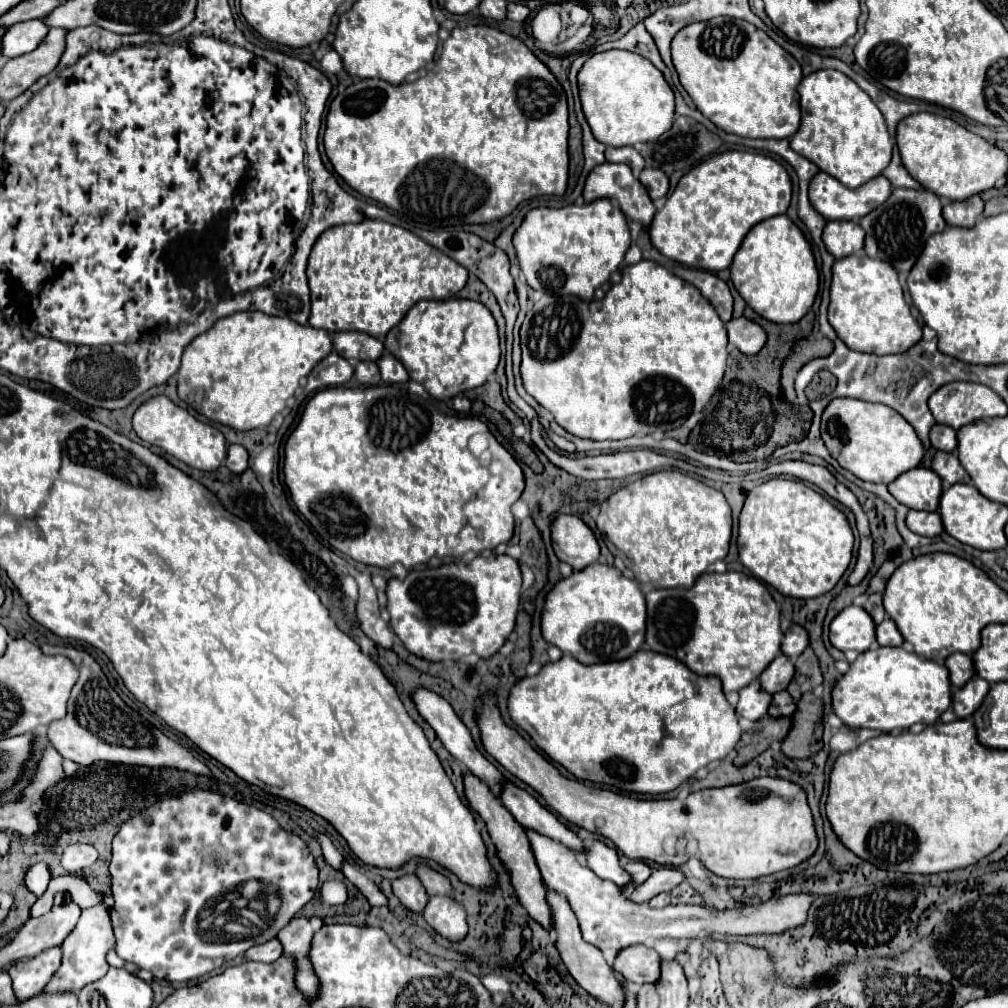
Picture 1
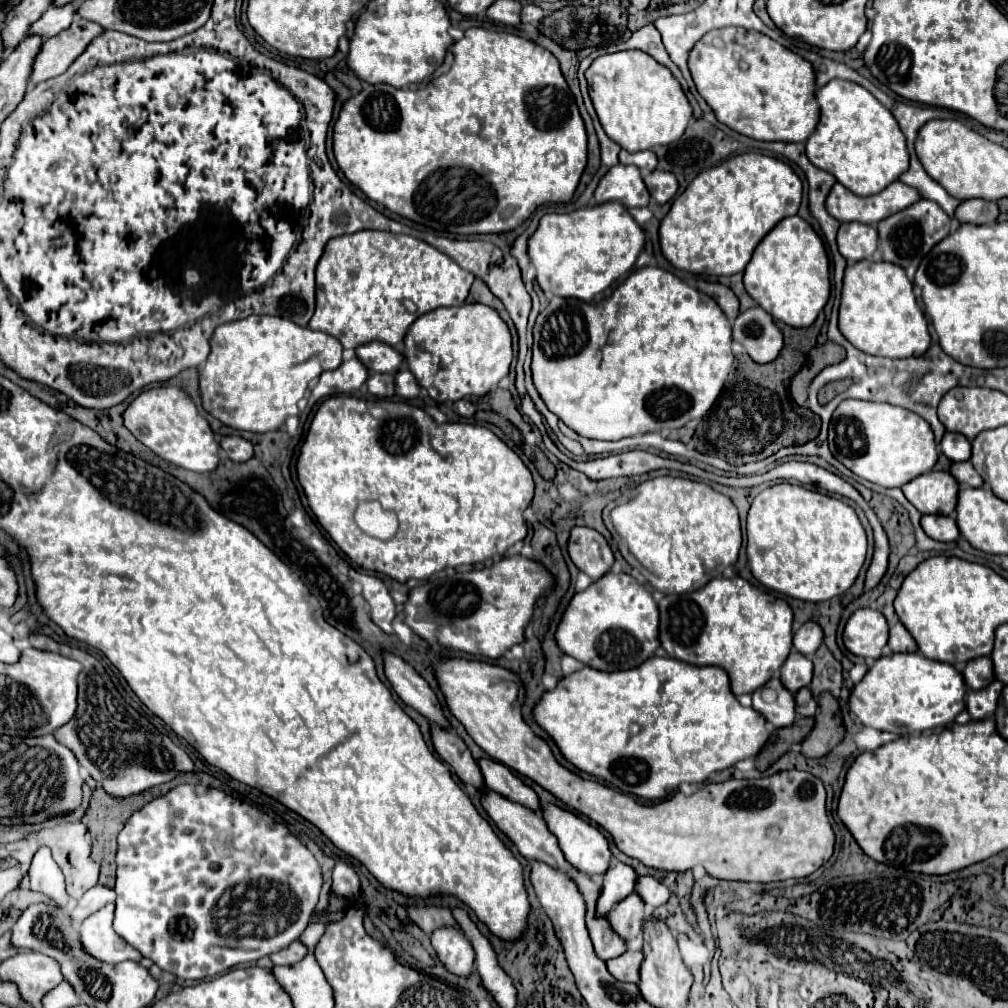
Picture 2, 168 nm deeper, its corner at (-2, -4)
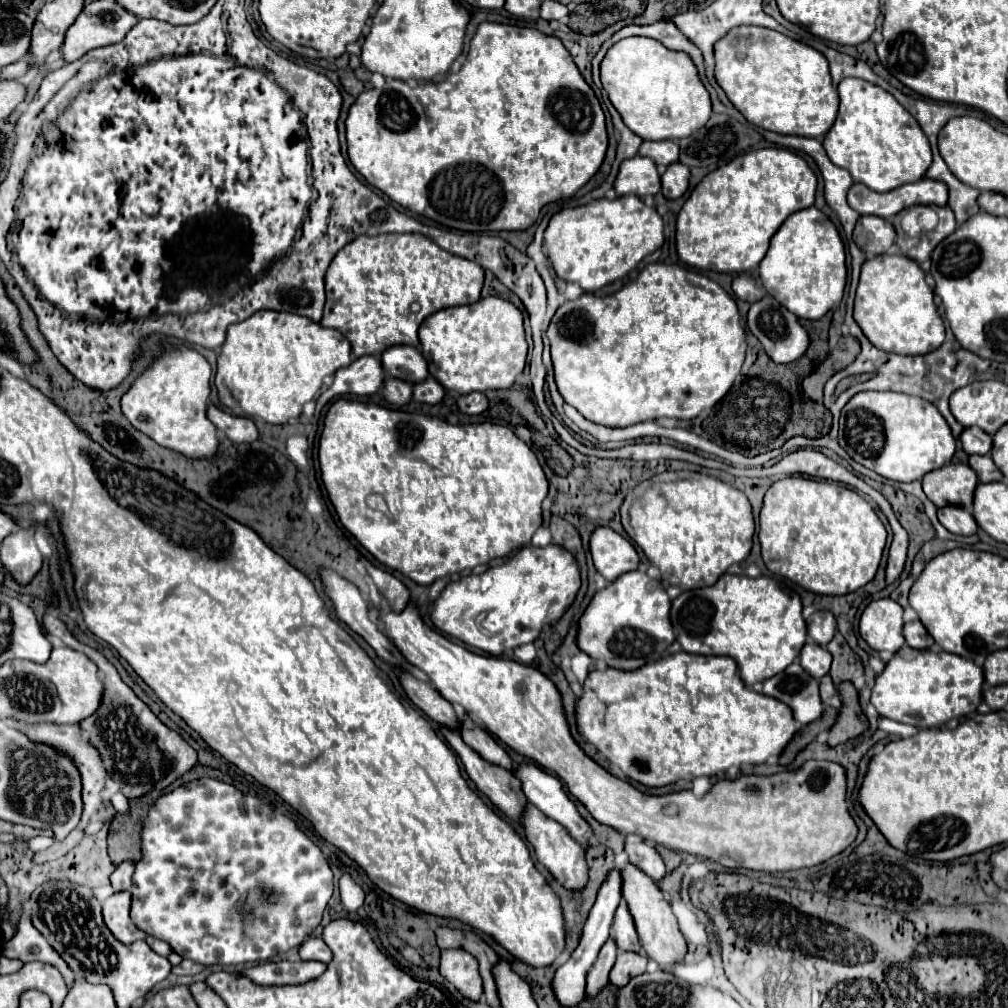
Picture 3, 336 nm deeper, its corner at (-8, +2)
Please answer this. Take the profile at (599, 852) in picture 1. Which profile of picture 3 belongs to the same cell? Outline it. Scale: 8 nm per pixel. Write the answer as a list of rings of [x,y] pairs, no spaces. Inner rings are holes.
[[[519,763],[515,765],[515,777],[519,777],[523,793],[529,803],[533,803],[537,809],[541,809],[547,817],[561,823],[577,843],[587,845],[583,839],[589,825],[583,821],[583,817],[577,813],[575,803],[567,797],[563,791],[563,785],[557,777],[545,773],[535,763]]]

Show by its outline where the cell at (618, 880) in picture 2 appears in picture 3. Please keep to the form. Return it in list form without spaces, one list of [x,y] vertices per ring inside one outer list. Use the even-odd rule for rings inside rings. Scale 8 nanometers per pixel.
[[[613,869],[609,873],[607,881],[603,883],[603,887],[599,889],[599,895],[597,895],[597,901],[595,901],[593,909],[589,911],[589,919],[585,923],[583,937],[581,937],[577,949],[571,953],[569,961],[555,971],[553,993],[555,993],[555,999],[559,1001],[559,1005],[563,1005],[563,1007],[575,1007],[575,1005],[579,1005],[583,1001],[583,997],[585,997],[585,977],[587,977],[587,971],[593,967],[599,949],[609,939],[613,915],[615,915],[615,909],[617,909],[619,901],[621,901],[621,871],[619,869]]]

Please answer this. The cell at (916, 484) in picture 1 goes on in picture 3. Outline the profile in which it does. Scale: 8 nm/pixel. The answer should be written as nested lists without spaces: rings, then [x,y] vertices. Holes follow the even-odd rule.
[[[949,463],[923,477],[923,491],[937,507],[957,505],[973,511],[973,493],[977,485],[979,479],[975,471],[961,463]]]

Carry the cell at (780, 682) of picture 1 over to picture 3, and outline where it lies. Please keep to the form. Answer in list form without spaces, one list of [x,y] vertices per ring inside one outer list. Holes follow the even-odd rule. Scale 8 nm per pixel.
[[[807,643],[803,649],[801,649],[801,655],[799,655],[799,663],[803,665],[803,669],[815,677],[823,677],[829,673],[829,667],[831,667],[831,653],[817,645],[817,643]]]

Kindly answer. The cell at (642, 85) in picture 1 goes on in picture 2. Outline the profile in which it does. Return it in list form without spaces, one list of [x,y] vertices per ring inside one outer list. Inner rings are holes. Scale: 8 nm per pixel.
[[[631,49],[631,51],[617,51],[617,53],[607,53],[607,55],[597,57],[597,59],[591,63],[589,71],[591,71],[591,73],[589,73],[589,77],[585,75],[585,79],[587,79],[587,85],[589,85],[589,97],[591,97],[593,107],[595,107],[595,111],[597,111],[599,123],[601,123],[601,127],[605,129],[607,137],[613,137],[613,141],[617,141],[617,145],[621,145],[625,151],[635,153],[635,151],[653,149],[653,147],[657,147],[657,145],[669,145],[669,143],[677,141],[677,137],[683,135],[683,131],[685,131],[685,127],[687,127],[687,123],[689,123],[689,119],[691,119],[691,107],[689,107],[689,101],[687,101],[687,97],[685,97],[681,85],[677,83],[677,79],[671,75],[671,71],[669,71],[667,67],[663,67],[661,63],[657,63],[651,55],[647,55],[647,53],[643,53],[643,51],[637,51],[637,49]]]

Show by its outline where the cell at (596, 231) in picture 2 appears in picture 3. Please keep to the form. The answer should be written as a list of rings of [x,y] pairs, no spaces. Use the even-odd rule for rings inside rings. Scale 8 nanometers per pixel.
[[[617,197],[613,201],[597,199],[581,207],[561,209],[551,217],[543,245],[561,279],[579,283],[585,291],[597,291],[633,271],[663,241],[663,219],[655,207],[647,207],[639,197]]]

